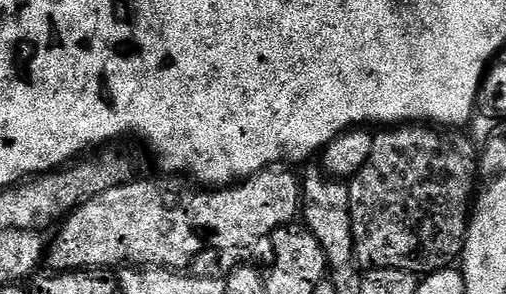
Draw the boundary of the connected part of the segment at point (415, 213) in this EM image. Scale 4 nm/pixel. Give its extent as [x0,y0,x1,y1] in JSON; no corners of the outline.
[350,125,480,277]

